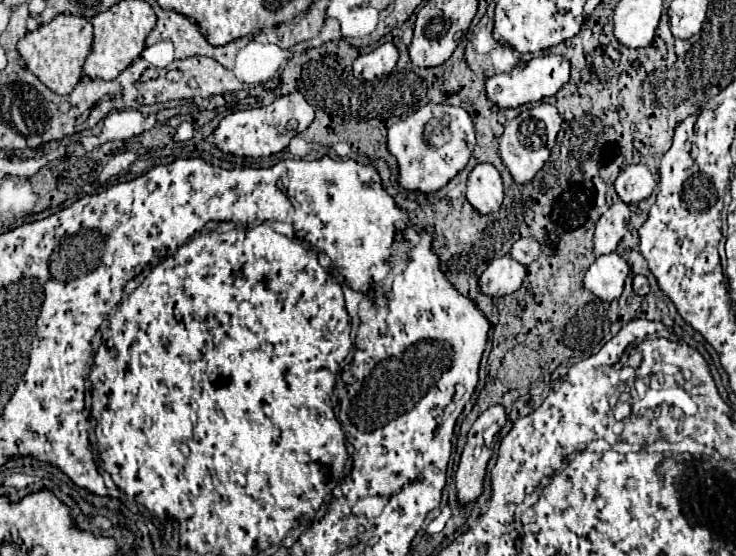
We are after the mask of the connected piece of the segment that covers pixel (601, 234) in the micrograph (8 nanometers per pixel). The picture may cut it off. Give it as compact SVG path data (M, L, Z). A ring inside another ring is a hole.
M618 200L614 202L598 220L596 232L594 232L594 252L596 256L610 254L616 250L620 244L622 236L628 230L628 220L630 220L630 208Z

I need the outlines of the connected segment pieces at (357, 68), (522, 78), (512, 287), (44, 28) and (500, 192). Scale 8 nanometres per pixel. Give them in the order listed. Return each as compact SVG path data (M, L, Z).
M386 42L372 50L370 54L358 56L354 60L354 76L358 80L374 80L376 76L390 74L398 62L398 48L392 42Z
M544 56L514 66L514 70L496 74L486 80L488 98L500 108L518 108L528 102L540 102L546 96L554 96L570 80L570 60L564 56Z
M506 254L502 258L494 258L488 264L484 274L480 276L480 288L482 288L482 292L486 292L494 298L512 294L520 288L524 276L526 276L524 266L520 262L516 262L510 254Z
M58 14L48 24L38 26L34 32L28 32L18 42L18 52L26 62L26 68L38 76L56 94L70 94L80 80L82 64L92 48L92 24L82 16Z
M476 164L468 176L468 202L482 214L490 214L500 208L504 198L504 184L494 164Z

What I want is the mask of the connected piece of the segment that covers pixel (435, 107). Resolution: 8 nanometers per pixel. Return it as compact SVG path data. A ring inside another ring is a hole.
M426 104L406 120L400 120L390 126L388 130L388 150L398 158L398 168L400 168L400 186L412 192L436 192L442 186L446 186L470 160L472 150L474 150L474 128L468 112L462 106L448 106L448 104ZM428 120L448 120L448 130L450 138L444 146L430 146L426 144L424 138L424 128Z

